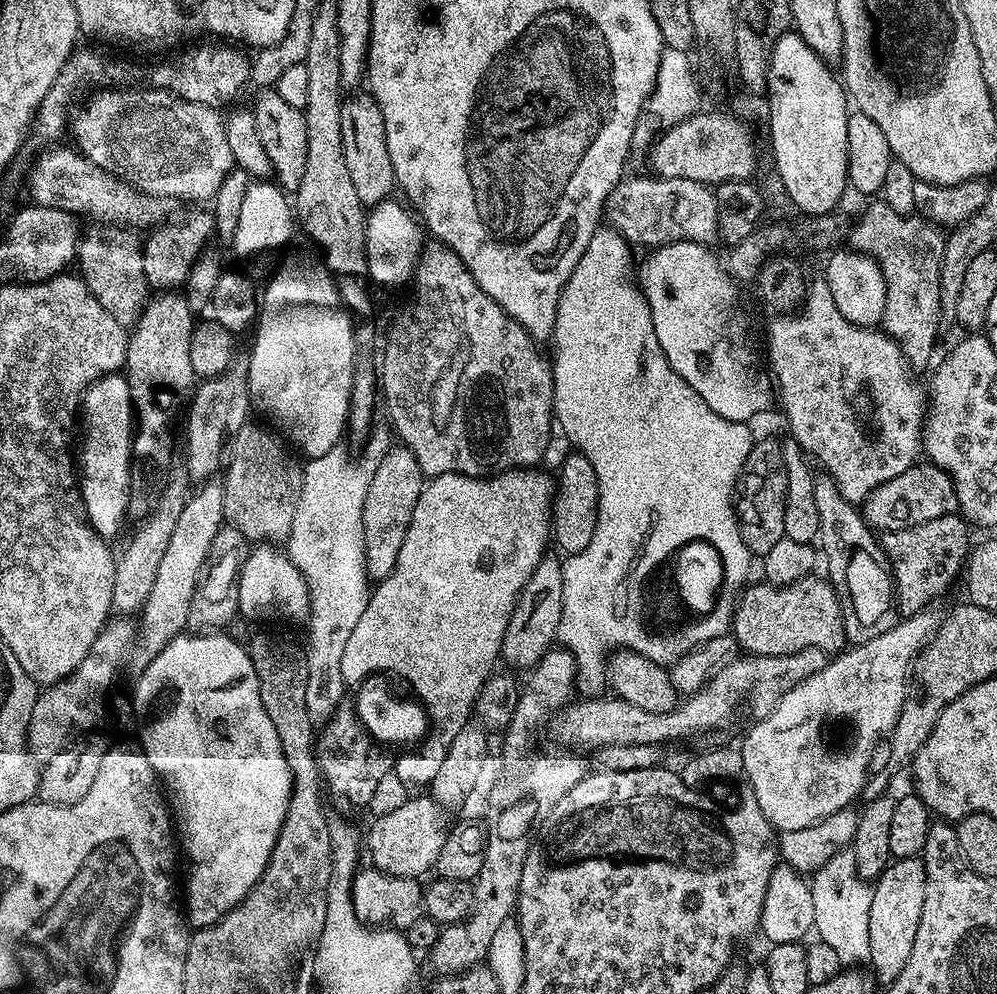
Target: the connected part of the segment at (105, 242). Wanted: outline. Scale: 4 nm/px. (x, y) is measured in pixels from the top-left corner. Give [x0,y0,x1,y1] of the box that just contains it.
[78,222,150,326]

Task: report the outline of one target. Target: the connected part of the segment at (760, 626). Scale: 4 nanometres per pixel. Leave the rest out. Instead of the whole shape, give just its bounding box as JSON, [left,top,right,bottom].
[730,575,846,656]

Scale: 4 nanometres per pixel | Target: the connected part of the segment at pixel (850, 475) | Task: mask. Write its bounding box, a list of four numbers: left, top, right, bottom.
[766,278,926,506]

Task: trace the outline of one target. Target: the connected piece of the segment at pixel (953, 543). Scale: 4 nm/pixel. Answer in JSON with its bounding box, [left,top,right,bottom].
[882,514,970,617]

